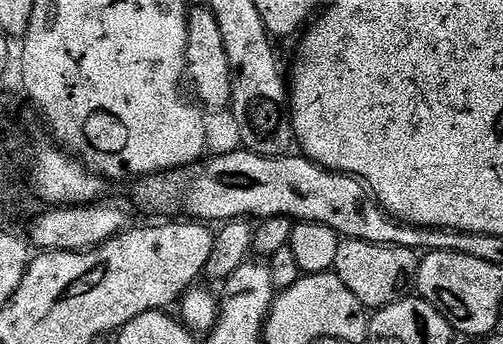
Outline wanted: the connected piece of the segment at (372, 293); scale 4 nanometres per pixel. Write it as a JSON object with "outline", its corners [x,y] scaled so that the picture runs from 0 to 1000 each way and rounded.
{"outline":[[[678,695],[664,788],[688,843],[696,843],[696,855],[704,855],[704,866],[712,866],[726,898],[746,901],[781,884],[813,846],[811,826],[815,837],[825,817],[829,776],[831,744],[821,724]]]}

